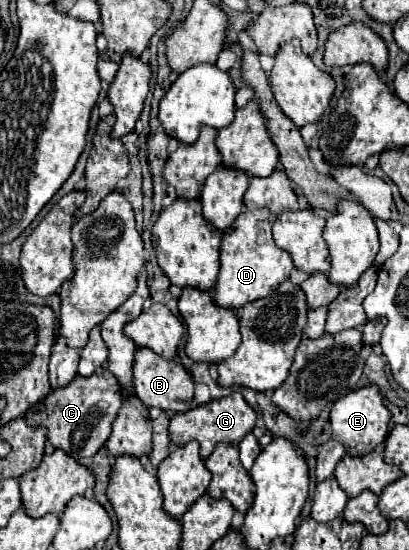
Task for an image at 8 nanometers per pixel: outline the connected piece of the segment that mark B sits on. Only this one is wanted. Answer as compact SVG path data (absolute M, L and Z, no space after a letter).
M139 348L133 364L133 376L135 394L149 408L161 408L165 412L185 412L193 406L193 378L181 364L165 360L149 348Z

